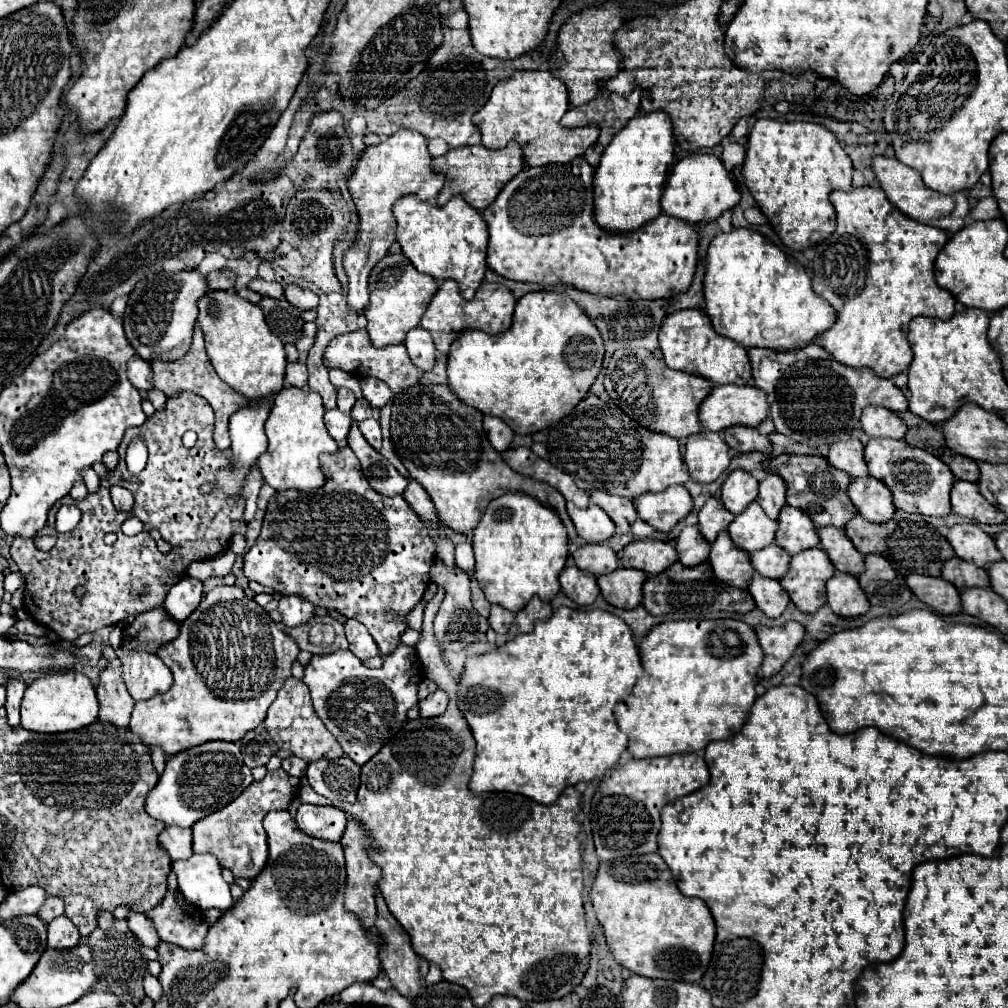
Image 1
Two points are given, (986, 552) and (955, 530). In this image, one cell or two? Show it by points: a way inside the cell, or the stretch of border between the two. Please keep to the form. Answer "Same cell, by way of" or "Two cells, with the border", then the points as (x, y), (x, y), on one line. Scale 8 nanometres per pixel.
Same cell, by way of (960, 547)

